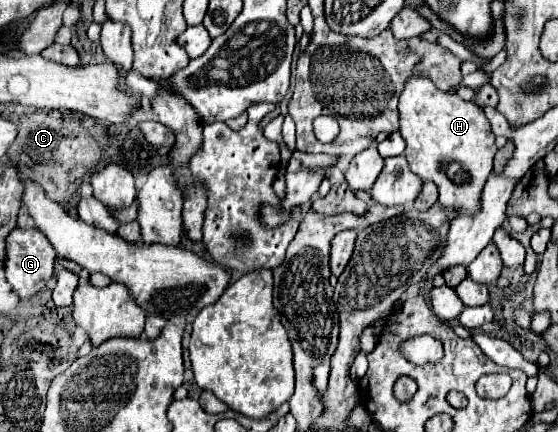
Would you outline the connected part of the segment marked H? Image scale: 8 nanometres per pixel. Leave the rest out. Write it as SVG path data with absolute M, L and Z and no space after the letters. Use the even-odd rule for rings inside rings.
M411 77L399 99L399 113L399 133L407 141L405 157L411 171L439 187L439 203L445 209L477 213L481 189L493 171L493 157L497 153L495 135L483 109L473 101L439 91L427 77ZM455 167L461 171L449 171Z

